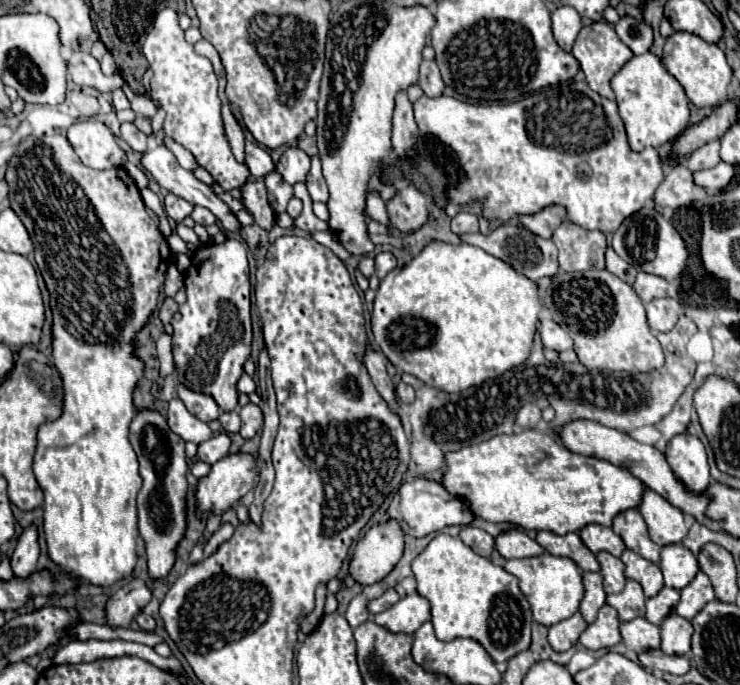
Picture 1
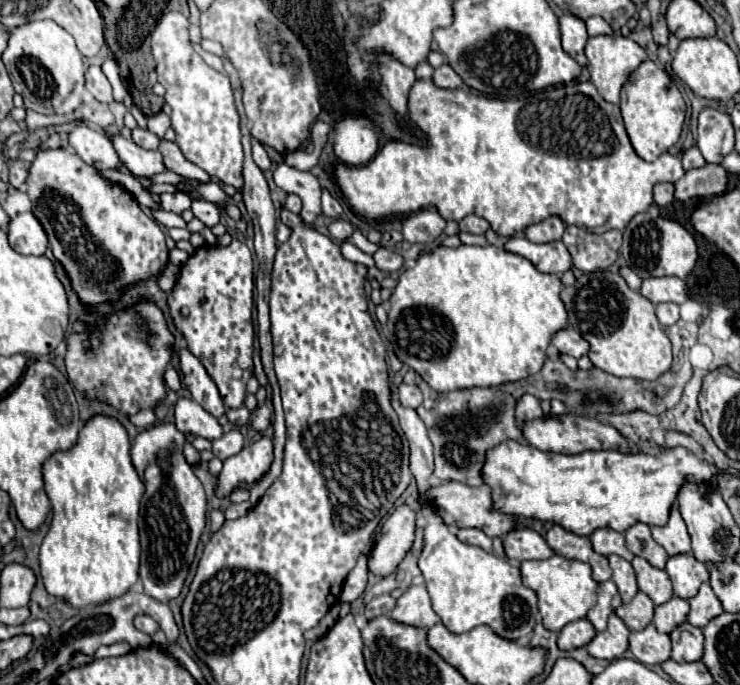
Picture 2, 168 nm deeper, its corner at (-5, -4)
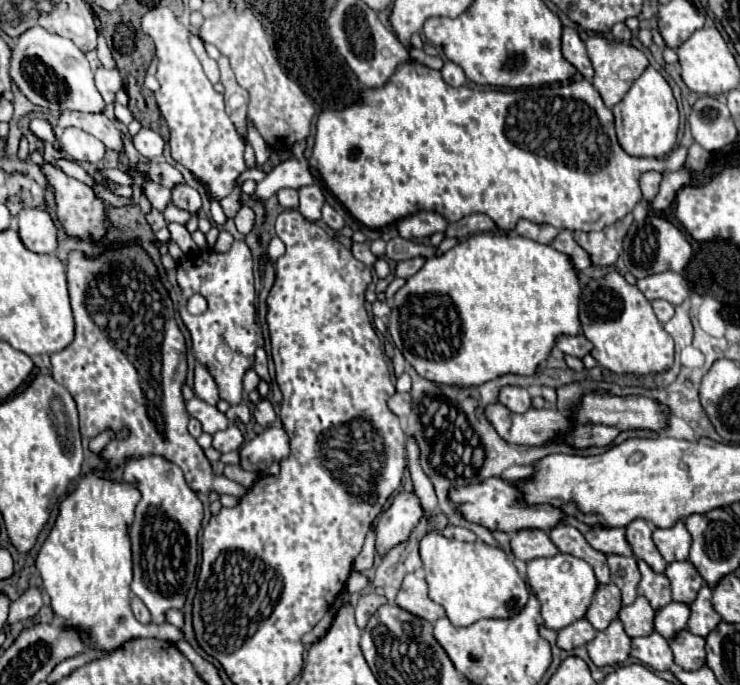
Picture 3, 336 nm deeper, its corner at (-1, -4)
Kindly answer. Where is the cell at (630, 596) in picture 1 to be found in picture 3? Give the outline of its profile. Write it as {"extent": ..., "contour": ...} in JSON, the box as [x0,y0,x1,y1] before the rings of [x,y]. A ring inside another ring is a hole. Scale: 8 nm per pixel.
{"extent":[619,595,655,637],"contour":[[[639,595],[635,599],[635,603],[625,605],[619,611],[619,621],[623,623],[625,633],[629,637],[651,635],[653,633],[653,617],[655,617],[655,611],[643,595]]]}

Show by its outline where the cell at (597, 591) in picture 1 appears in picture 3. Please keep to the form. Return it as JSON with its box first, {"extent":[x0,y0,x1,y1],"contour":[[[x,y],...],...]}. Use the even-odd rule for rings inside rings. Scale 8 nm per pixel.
{"extent":[585,583,621,631],"contour":[[[613,583],[599,585],[597,593],[593,597],[593,603],[591,603],[585,617],[589,619],[589,623],[595,629],[603,631],[617,617],[619,609],[621,609],[621,591],[619,591],[619,587],[613,585]]]}

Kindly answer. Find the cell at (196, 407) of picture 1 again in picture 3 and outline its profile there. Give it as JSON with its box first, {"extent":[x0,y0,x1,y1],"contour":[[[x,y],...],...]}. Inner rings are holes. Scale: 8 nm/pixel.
{"extent":[193,365,219,405],"contour":[[[203,365],[195,367],[195,385],[193,385],[193,389],[195,389],[197,397],[203,399],[205,403],[217,405],[217,401],[219,401],[217,383],[215,383],[215,379],[211,377],[211,373]]]}

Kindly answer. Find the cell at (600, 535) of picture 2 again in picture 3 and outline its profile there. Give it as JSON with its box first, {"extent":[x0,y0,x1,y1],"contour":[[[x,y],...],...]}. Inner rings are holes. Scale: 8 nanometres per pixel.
{"extent":[585,527,633,555],"contour":[[[593,527],[585,539],[591,547],[605,555],[633,555],[623,527]]]}

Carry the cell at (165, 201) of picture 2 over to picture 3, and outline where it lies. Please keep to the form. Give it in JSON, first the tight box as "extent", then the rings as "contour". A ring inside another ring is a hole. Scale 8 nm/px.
{"extent":[143,181,171,211],"contour":[[[147,181],[143,185],[143,191],[145,191],[149,203],[153,205],[153,209],[163,211],[171,203],[171,191],[169,189],[163,189],[163,185],[155,185],[153,181]]]}

